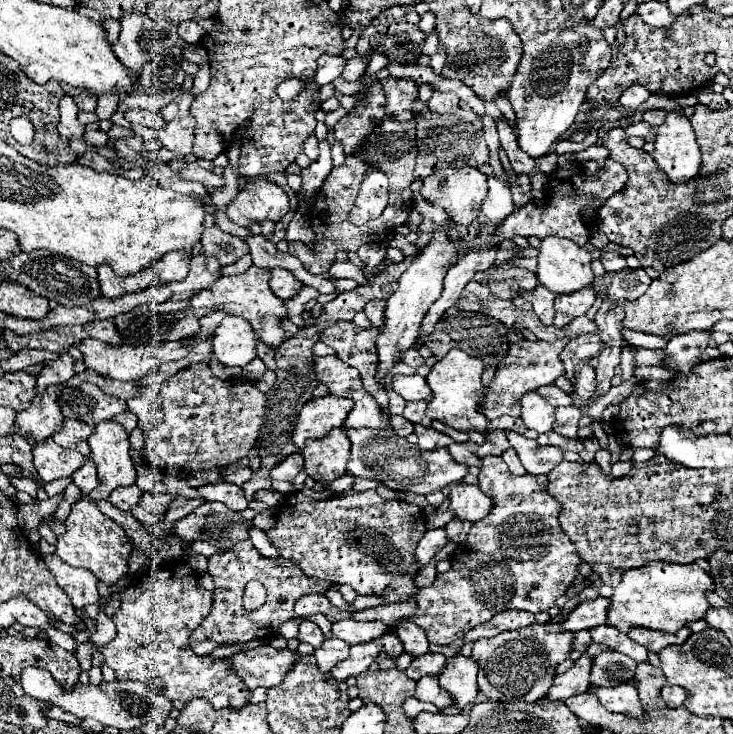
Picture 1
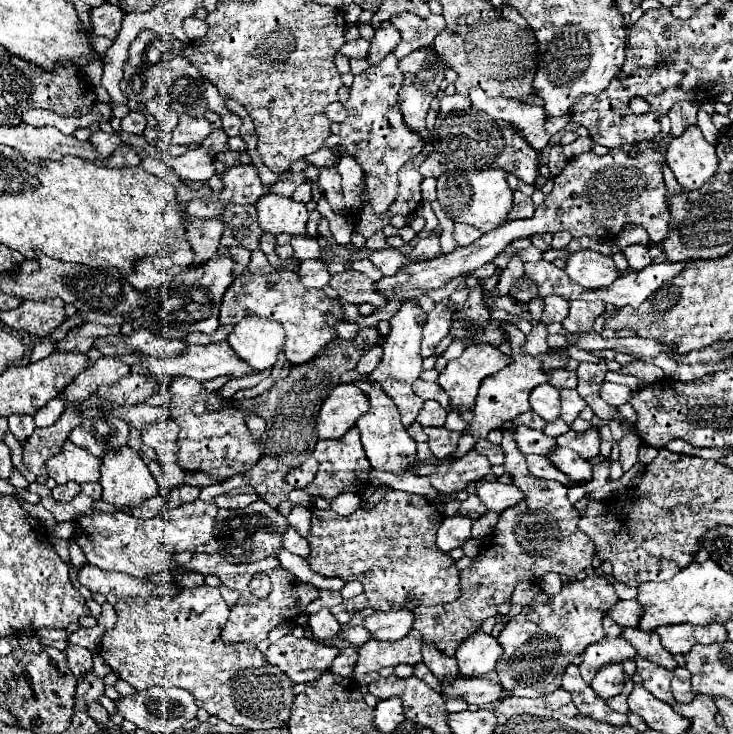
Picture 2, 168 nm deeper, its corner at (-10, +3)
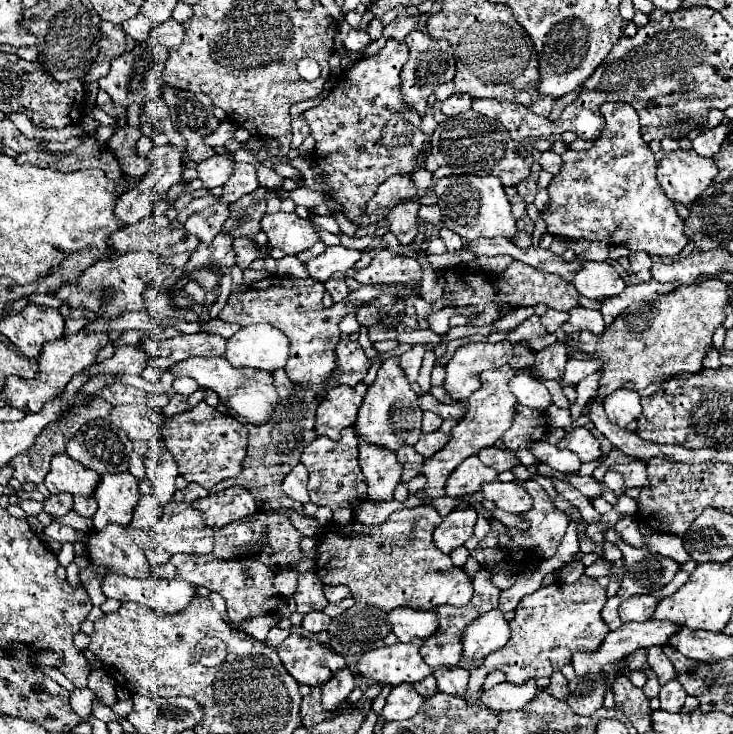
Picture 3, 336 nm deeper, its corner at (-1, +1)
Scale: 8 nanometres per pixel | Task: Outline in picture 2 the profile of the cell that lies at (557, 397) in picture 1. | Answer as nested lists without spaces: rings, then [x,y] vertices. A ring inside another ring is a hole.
[[[560,369],[560,371],[552,371],[550,381],[552,387],[558,389],[576,389],[576,373],[568,371],[568,369]]]

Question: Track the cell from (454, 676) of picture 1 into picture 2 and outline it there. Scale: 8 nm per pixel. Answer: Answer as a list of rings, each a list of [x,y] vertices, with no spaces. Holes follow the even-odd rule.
[[[484,631],[472,633],[456,649],[458,667],[464,677],[490,677],[500,655],[502,647],[498,639]]]

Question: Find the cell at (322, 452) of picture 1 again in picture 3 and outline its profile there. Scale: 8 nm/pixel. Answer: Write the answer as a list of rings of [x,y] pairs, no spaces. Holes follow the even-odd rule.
[[[343,429],[339,441],[331,441],[327,437],[317,437],[301,455],[301,463],[309,469],[309,497],[315,505],[327,505],[331,509],[347,507],[355,509],[367,497],[367,483],[363,481],[363,473],[357,463],[357,435],[353,429]]]

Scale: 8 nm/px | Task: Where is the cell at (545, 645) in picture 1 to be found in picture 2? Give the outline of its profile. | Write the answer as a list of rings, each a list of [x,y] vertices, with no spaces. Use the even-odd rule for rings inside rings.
[[[594,573],[574,583],[564,583],[562,591],[554,597],[540,593],[518,617],[514,617],[498,641],[504,649],[496,663],[496,681],[512,695],[540,697],[560,687],[564,669],[580,655],[586,645],[600,641],[606,633],[602,629],[602,617],[618,601],[612,583]]]

